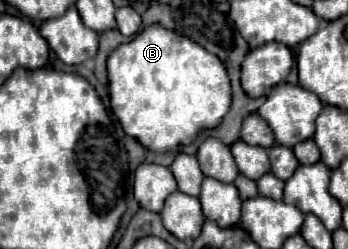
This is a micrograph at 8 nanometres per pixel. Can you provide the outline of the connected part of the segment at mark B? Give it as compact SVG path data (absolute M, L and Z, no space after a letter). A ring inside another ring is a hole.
M148 26L108 58L108 90L124 132L152 152L190 144L204 128L216 128L230 108L230 80L218 56L164 26Z

